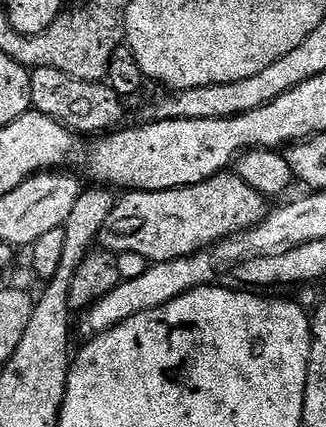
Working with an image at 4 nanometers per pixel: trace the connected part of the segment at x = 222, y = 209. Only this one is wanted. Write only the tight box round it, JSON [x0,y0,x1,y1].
[98,171,270,263]

